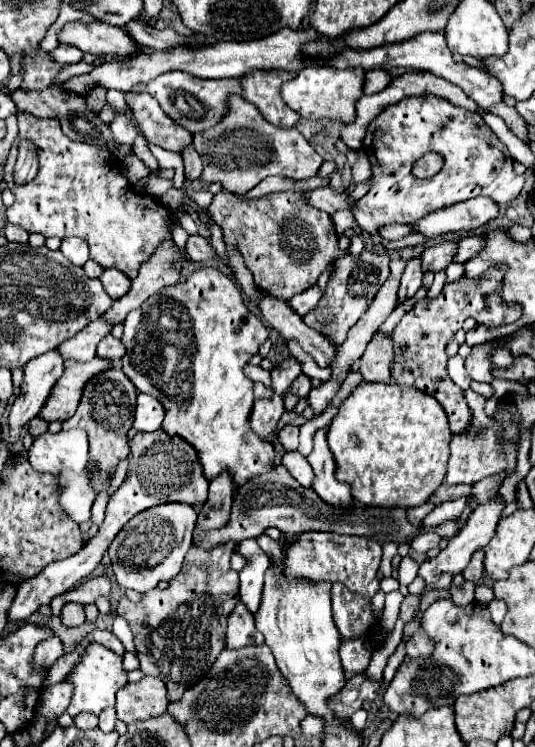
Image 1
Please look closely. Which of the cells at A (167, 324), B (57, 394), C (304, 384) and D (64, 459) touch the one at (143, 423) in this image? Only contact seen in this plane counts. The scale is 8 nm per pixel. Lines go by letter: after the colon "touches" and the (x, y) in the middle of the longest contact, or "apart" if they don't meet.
A: touches (159, 403)
B: apart
C: apart
D: apart

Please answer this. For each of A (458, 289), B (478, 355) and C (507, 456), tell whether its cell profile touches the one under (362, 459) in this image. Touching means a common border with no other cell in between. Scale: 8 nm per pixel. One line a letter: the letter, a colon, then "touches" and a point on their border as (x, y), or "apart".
A: touches (433, 397)
B: apart
C: touches (448, 458)

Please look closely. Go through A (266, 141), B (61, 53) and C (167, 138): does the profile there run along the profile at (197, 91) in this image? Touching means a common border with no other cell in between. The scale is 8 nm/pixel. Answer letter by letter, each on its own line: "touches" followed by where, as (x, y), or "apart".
A: touches (222, 117)
B: apart
C: touches (167, 113)

